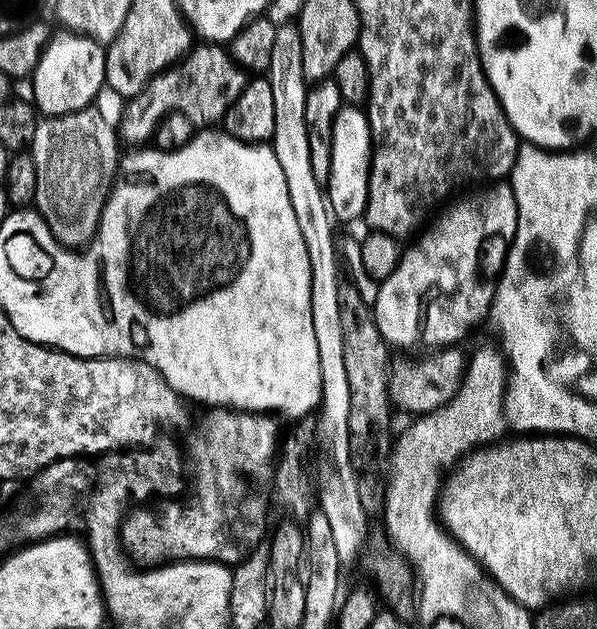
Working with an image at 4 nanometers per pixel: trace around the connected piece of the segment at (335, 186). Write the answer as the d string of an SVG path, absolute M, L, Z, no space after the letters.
M341 104L332 128L330 175L326 182L326 200L337 222L357 221L364 216L368 202L368 176L372 166L372 132L367 112L358 105Z

